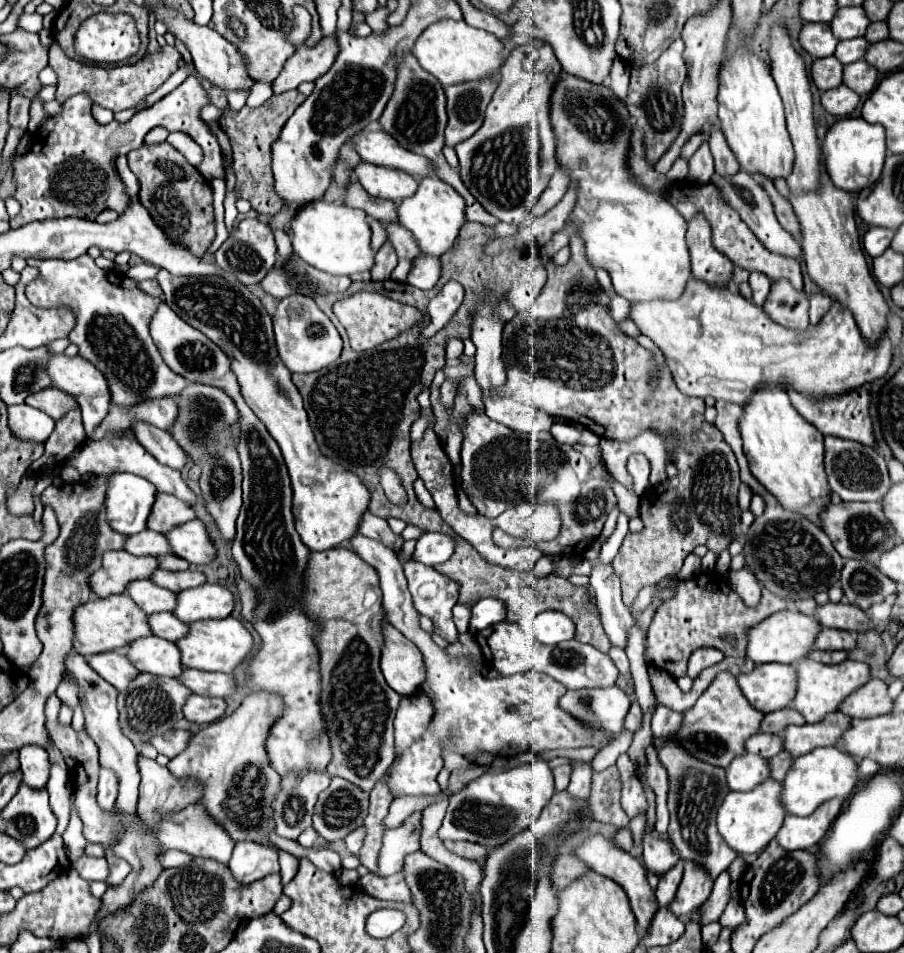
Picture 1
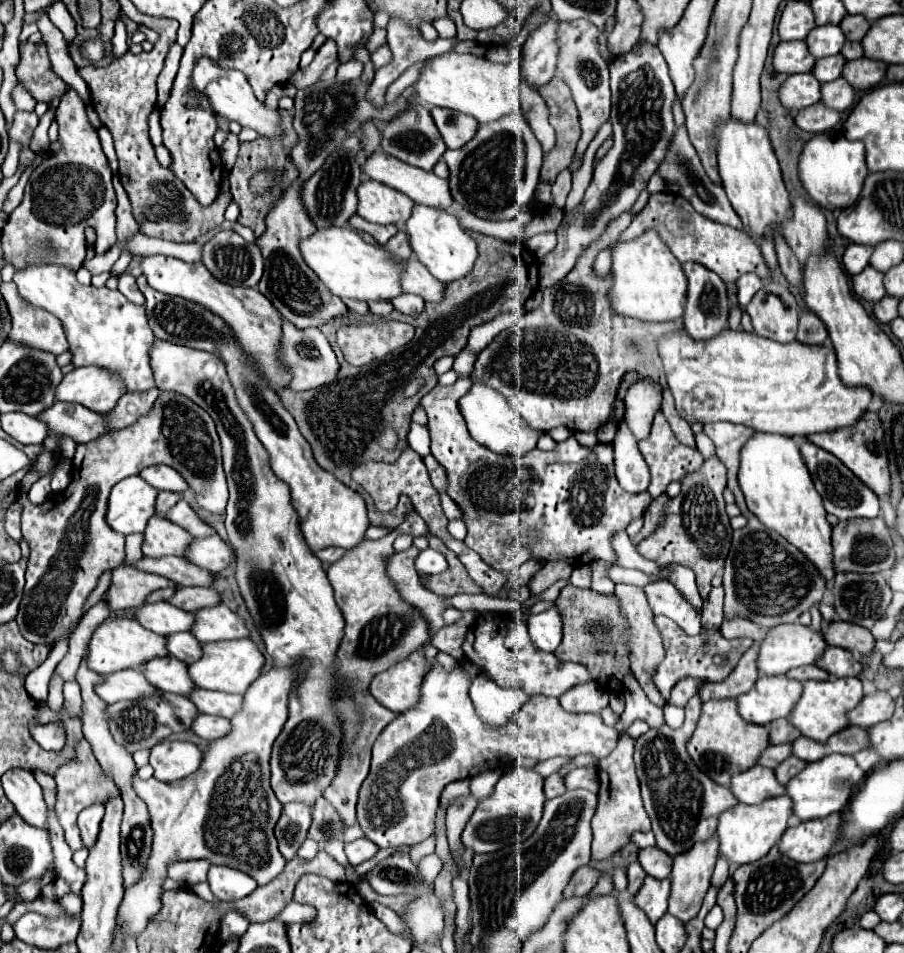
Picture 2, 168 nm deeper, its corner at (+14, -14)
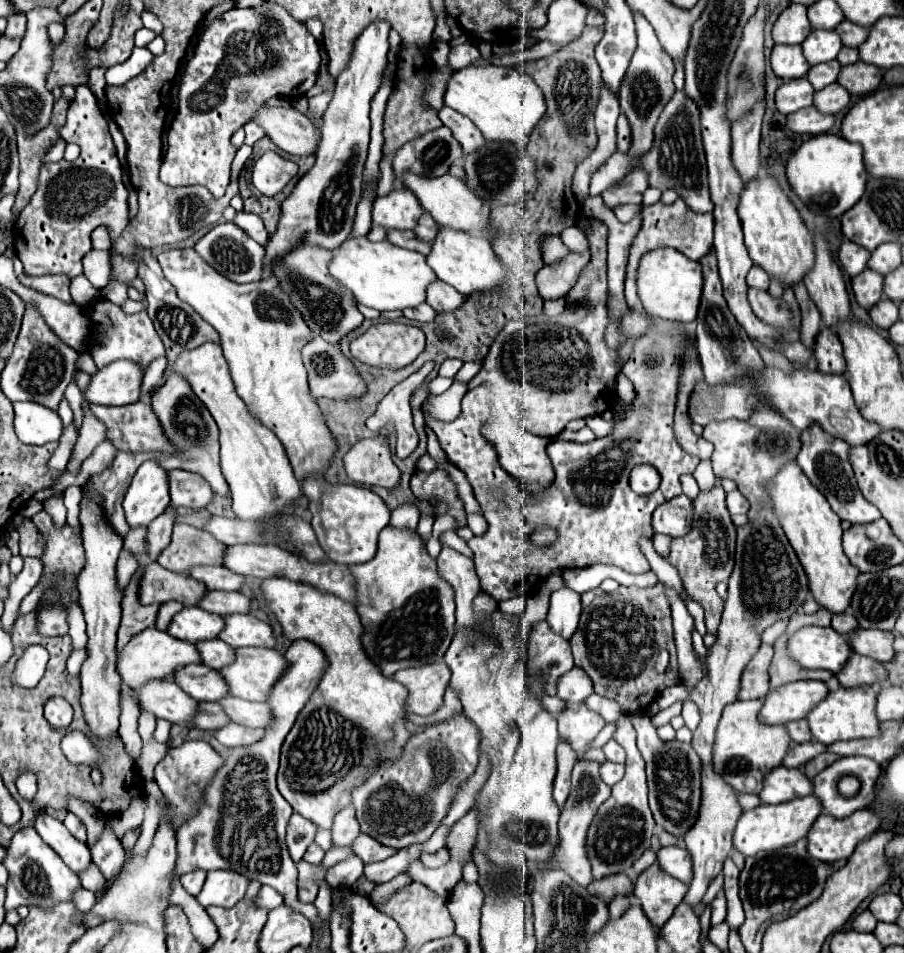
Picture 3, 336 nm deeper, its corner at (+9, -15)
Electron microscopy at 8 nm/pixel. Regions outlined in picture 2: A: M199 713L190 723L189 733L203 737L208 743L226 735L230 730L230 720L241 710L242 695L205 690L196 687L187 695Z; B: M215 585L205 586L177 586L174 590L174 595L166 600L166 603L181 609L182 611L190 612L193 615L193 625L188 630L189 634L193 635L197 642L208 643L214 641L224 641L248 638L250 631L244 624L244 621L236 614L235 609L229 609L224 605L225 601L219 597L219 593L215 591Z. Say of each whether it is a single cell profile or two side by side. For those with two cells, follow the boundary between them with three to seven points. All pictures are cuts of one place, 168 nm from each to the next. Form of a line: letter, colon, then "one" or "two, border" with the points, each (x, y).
A: two, border (199, 713), (215, 714), (229, 720)
B: two, border (222, 600), (211, 606), (204, 606), (190, 612)

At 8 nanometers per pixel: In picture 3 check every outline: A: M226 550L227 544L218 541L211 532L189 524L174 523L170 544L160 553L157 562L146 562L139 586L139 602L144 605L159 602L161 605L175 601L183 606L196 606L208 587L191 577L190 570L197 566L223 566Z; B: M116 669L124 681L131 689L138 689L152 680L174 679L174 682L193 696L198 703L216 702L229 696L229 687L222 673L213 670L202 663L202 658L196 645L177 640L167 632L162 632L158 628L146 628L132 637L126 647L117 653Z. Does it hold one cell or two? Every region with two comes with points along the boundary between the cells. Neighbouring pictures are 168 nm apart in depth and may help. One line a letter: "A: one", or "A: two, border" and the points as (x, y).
A: two, border (156, 562), (171, 571), (188, 573)
B: two, border (201, 663), (190, 663), (182, 666), (173, 672), (172, 677)

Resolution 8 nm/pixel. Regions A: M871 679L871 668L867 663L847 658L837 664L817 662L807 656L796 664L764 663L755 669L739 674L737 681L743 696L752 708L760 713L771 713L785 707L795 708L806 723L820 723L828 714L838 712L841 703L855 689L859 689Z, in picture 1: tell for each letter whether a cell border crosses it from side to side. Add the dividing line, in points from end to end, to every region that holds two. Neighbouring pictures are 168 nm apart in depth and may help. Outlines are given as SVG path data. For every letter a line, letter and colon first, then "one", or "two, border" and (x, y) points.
A: two, border (795, 665), (795, 693), (791, 706)

